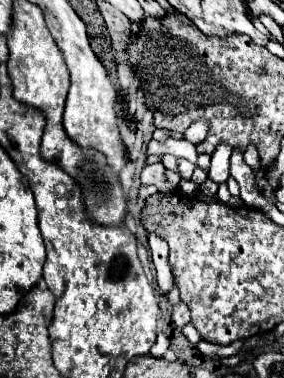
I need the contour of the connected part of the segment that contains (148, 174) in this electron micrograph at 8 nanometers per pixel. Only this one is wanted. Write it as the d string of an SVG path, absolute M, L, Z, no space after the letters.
M163 163L155 165L145 165L141 171L141 185L155 185L159 193L175 193L175 185L171 185L165 177L165 167Z

